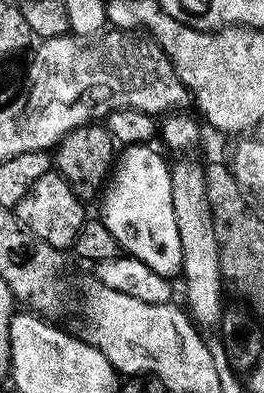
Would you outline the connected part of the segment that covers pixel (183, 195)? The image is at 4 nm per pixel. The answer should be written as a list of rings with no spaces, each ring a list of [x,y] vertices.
[[[175,162],[171,165],[171,199],[177,221],[178,238],[182,243],[181,277],[184,278],[184,300],[192,320],[201,327],[217,325],[223,317],[223,274],[220,270],[220,253],[214,236],[213,218],[206,197],[203,165],[196,162]]]

